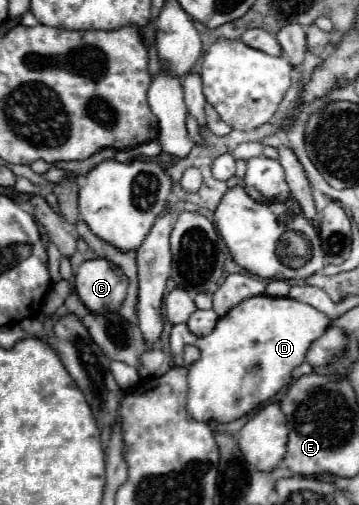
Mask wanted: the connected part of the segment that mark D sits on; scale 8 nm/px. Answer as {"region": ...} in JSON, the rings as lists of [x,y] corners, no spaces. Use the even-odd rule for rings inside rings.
{"region":[[[250,297],[230,309],[224,317],[218,319],[218,325],[214,331],[206,337],[196,337],[188,331],[186,325],[174,325],[170,331],[170,353],[174,357],[176,367],[184,365],[182,361],[182,349],[184,345],[192,343],[200,347],[202,357],[188,369],[188,413],[196,421],[216,421],[216,423],[230,423],[236,421],[250,411],[254,411],[260,403],[272,399],[282,387],[288,387],[292,383],[292,371],[306,361],[306,353],[310,345],[326,333],[330,327],[330,319],[314,309],[312,305],[294,301],[290,297]]]}

